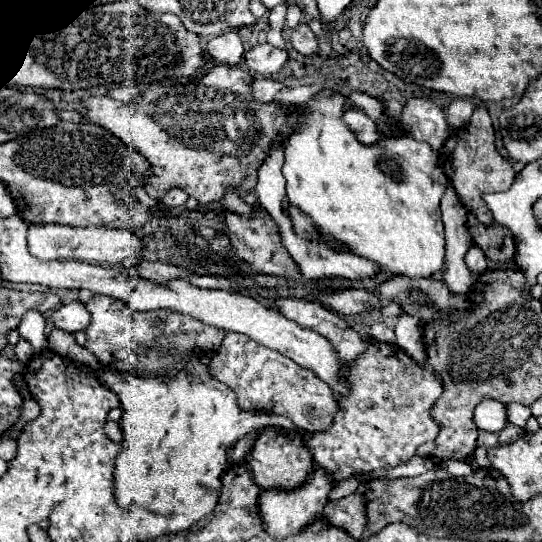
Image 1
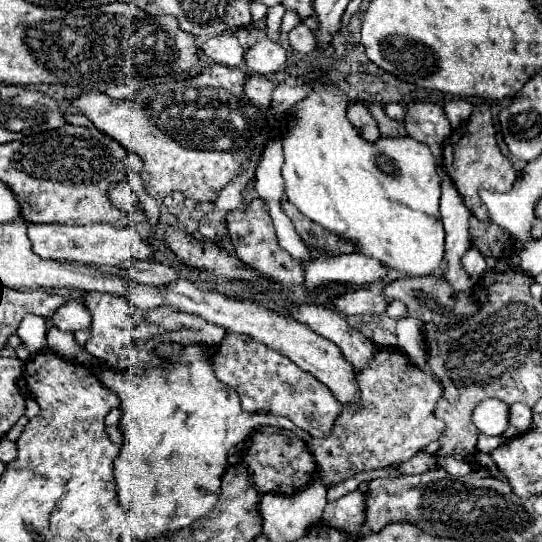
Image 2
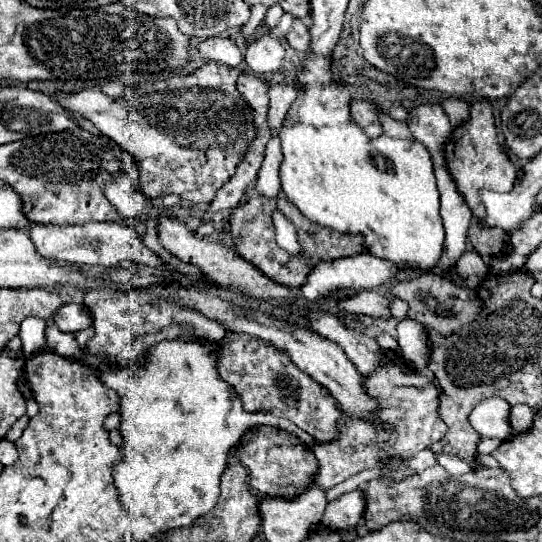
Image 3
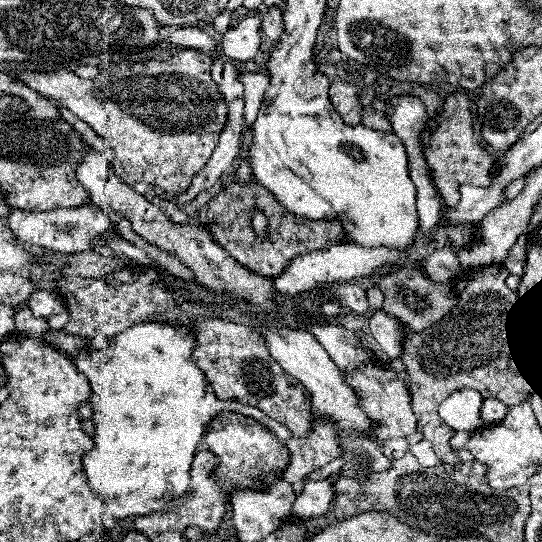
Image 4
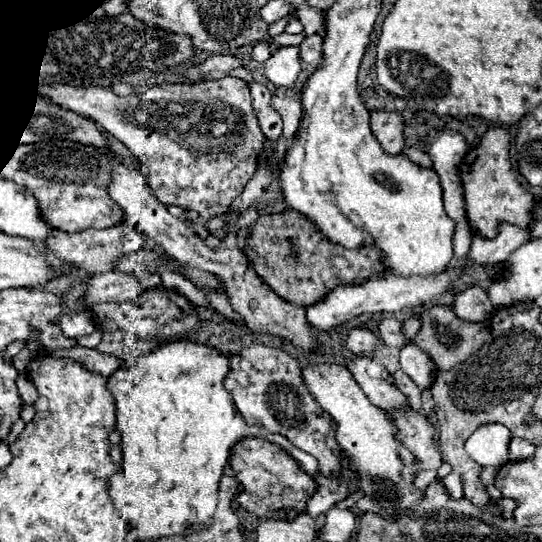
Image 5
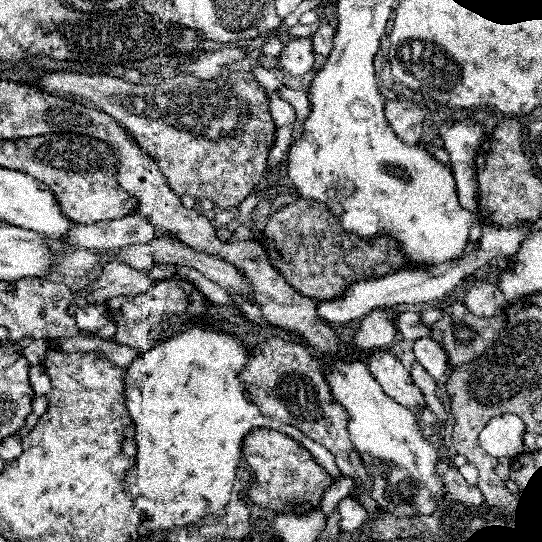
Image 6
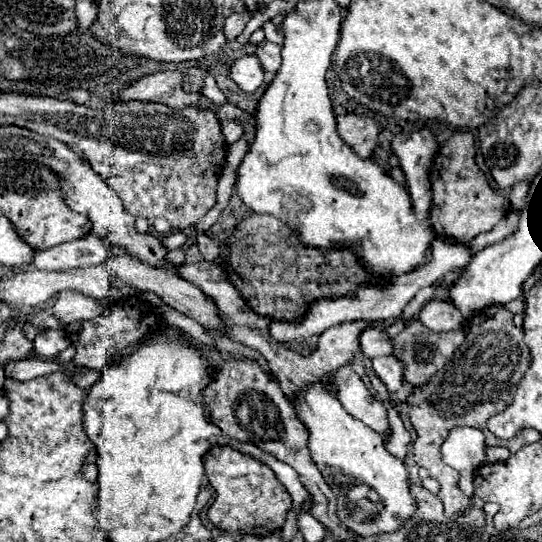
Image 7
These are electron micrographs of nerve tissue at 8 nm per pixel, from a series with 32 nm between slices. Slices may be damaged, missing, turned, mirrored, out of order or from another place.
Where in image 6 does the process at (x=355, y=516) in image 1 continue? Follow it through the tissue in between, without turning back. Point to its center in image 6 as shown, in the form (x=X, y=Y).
(x=354, y=516)

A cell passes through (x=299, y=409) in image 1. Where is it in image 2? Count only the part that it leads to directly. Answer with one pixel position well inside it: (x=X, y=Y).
(x=267, y=382)

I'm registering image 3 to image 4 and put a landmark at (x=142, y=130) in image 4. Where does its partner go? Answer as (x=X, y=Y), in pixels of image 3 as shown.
(x=166, y=143)

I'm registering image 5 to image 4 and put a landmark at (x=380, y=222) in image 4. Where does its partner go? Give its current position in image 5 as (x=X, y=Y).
(x=414, y=254)

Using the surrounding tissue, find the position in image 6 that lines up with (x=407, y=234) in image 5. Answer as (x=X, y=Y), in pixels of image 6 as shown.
(x=421, y=225)

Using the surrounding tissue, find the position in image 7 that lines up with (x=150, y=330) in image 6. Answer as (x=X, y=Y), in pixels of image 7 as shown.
(x=108, y=353)

